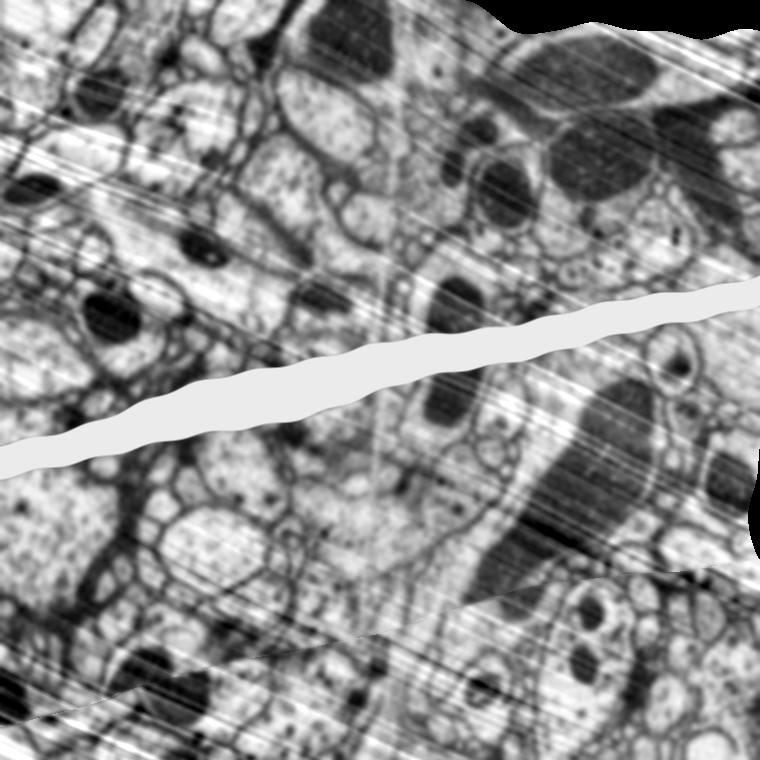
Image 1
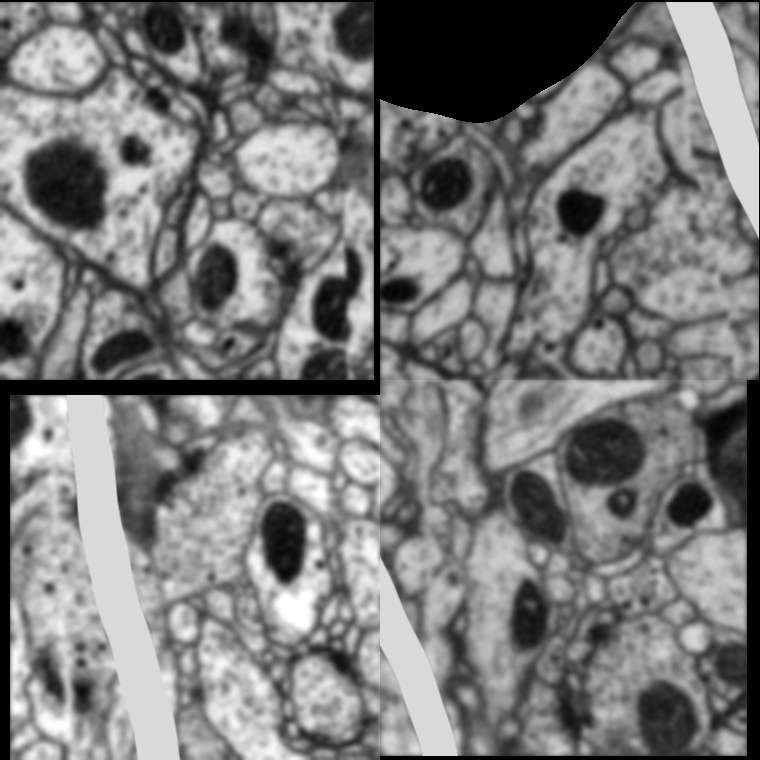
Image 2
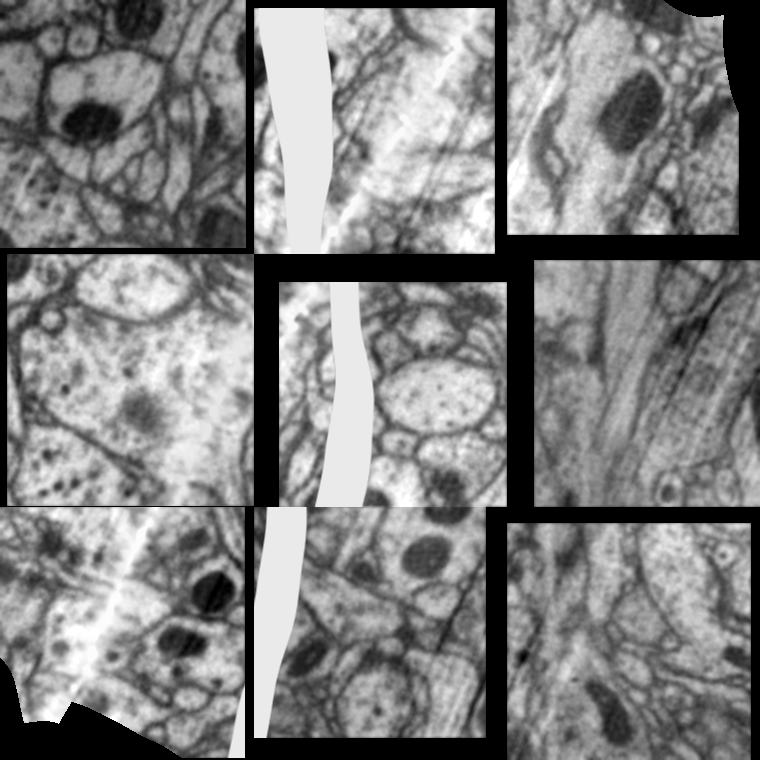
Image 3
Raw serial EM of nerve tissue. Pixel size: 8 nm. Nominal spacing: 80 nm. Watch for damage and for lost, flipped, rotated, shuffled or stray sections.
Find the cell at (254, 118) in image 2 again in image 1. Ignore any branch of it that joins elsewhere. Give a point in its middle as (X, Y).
(188, 485)

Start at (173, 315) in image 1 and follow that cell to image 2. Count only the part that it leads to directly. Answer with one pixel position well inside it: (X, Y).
(598, 348)

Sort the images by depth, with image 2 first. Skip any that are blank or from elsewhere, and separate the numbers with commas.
2, 3, 1

